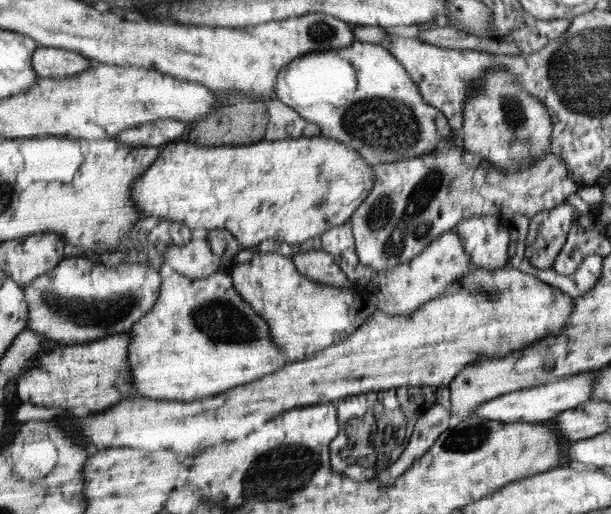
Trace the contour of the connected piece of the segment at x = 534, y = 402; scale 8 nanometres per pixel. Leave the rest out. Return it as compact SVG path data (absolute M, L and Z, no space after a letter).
M583 372L571 377L564 377L557 382L547 385L534 386L531 389L523 389L503 396L494 397L489 402L483 402L477 407L471 416L479 416L485 420L499 420L502 424L550 422L559 413L577 407L583 402L591 401L592 383L594 372Z

